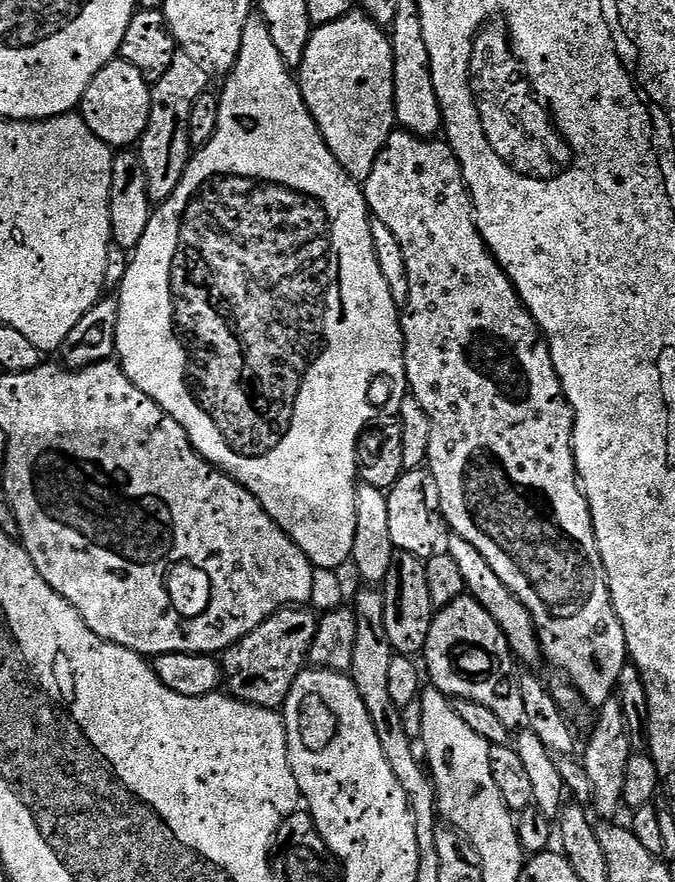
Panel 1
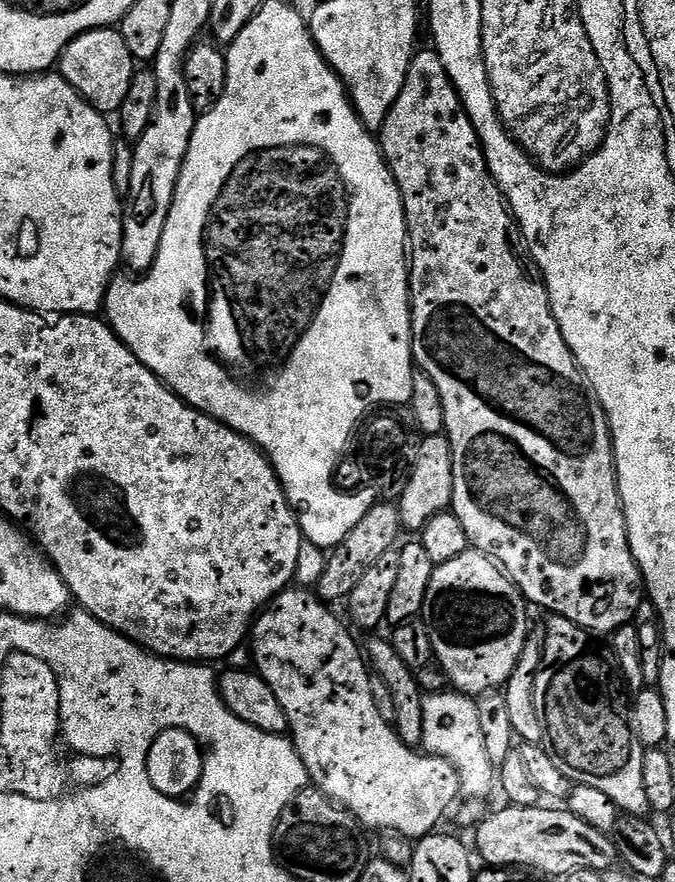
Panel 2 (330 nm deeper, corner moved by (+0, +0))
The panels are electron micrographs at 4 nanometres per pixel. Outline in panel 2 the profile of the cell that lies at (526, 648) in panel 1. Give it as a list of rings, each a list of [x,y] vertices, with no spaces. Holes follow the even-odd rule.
[[[555,614],[549,615],[547,619],[532,701],[536,707],[536,716],[544,727],[550,758],[573,785],[594,786],[594,790],[606,794],[606,798],[610,798],[610,802],[614,802],[621,813],[644,816],[649,811],[646,789],[642,783],[642,758],[646,749],[640,745],[636,736],[632,708],[620,674],[620,665],[611,647],[604,645],[603,648],[593,633]]]

